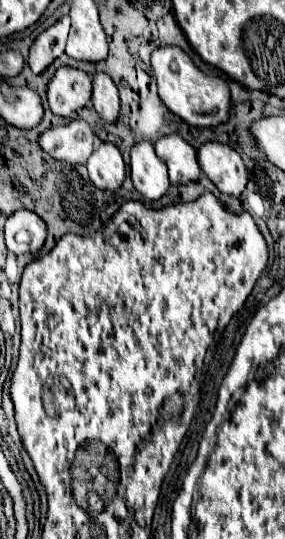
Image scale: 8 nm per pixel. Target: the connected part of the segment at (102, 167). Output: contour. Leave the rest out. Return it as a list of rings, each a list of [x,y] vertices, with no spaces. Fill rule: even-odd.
[[[100,143],[92,151],[86,167],[90,173],[90,181],[104,191],[120,189],[120,185],[126,179],[124,159],[112,143]]]

